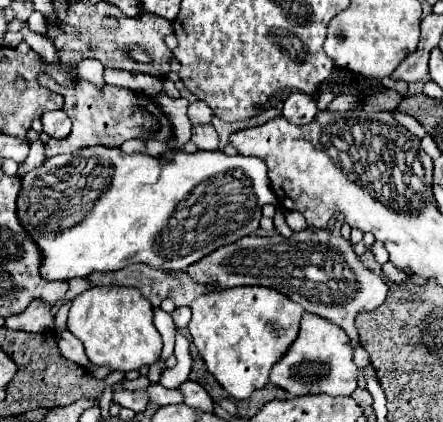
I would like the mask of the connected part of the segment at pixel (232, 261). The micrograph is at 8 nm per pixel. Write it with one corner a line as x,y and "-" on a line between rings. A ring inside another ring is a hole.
303,230
291,238
275,236
243,236
241,240
221,246
209,256
201,258
197,264
185,270
193,276
197,284
213,284
215,288
233,286
267,286
273,288
293,302
301,304
305,312
317,314
333,324
341,326
351,346
361,346
355,328
355,318
361,312
373,312
385,302
389,292
381,276
367,270
359,256
353,252
349,240
345,240
339,230

